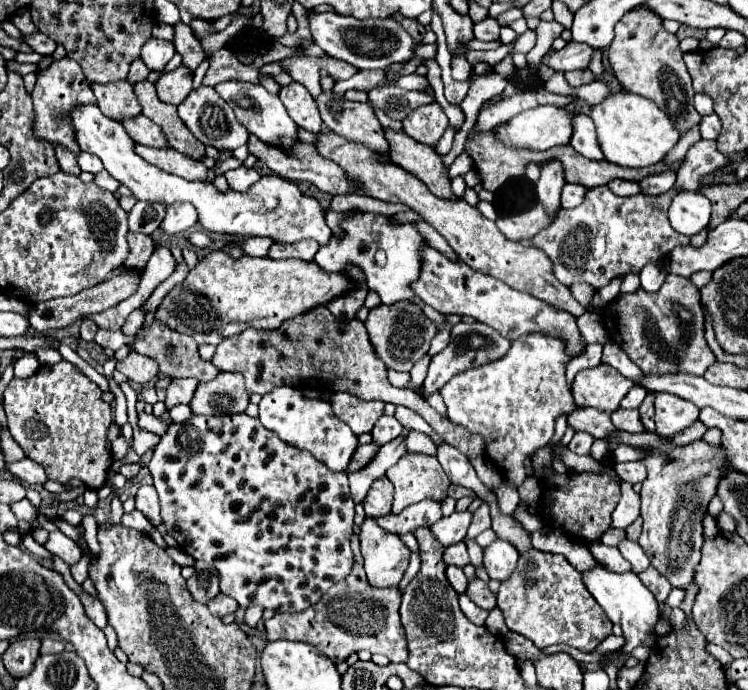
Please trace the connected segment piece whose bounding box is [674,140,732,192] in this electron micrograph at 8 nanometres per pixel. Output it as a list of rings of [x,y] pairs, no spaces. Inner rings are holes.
[[[698,140],[686,154],[686,162],[680,166],[676,174],[674,188],[680,192],[696,192],[702,178],[714,170],[732,166],[730,156],[722,156],[716,150],[716,142],[712,140]]]

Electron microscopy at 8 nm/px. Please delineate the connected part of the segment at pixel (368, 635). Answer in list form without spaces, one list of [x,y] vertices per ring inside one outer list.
[[[358,534],[350,536],[350,546],[354,552],[354,566],[352,572],[338,584],[334,584],[314,606],[302,612],[280,612],[274,618],[266,620],[266,634],[268,640],[296,640],[296,642],[310,642],[314,644],[324,656],[332,662],[344,662],[350,654],[360,650],[370,650],[372,654],[384,654],[390,662],[406,662],[408,660],[408,646],[406,634],[400,622],[400,588],[374,588],[368,584],[362,554],[358,550]]]

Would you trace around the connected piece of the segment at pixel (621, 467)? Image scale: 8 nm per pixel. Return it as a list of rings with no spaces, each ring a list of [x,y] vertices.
[[[624,462],[624,464],[616,464],[614,466],[616,474],[630,482],[630,484],[638,484],[638,482],[644,482],[646,480],[646,466],[642,462]]]

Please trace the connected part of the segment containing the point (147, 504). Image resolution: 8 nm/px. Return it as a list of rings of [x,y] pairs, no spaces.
[[[140,486],[138,494],[136,494],[136,510],[140,510],[152,522],[154,528],[158,528],[162,524],[158,494],[152,486]]]

